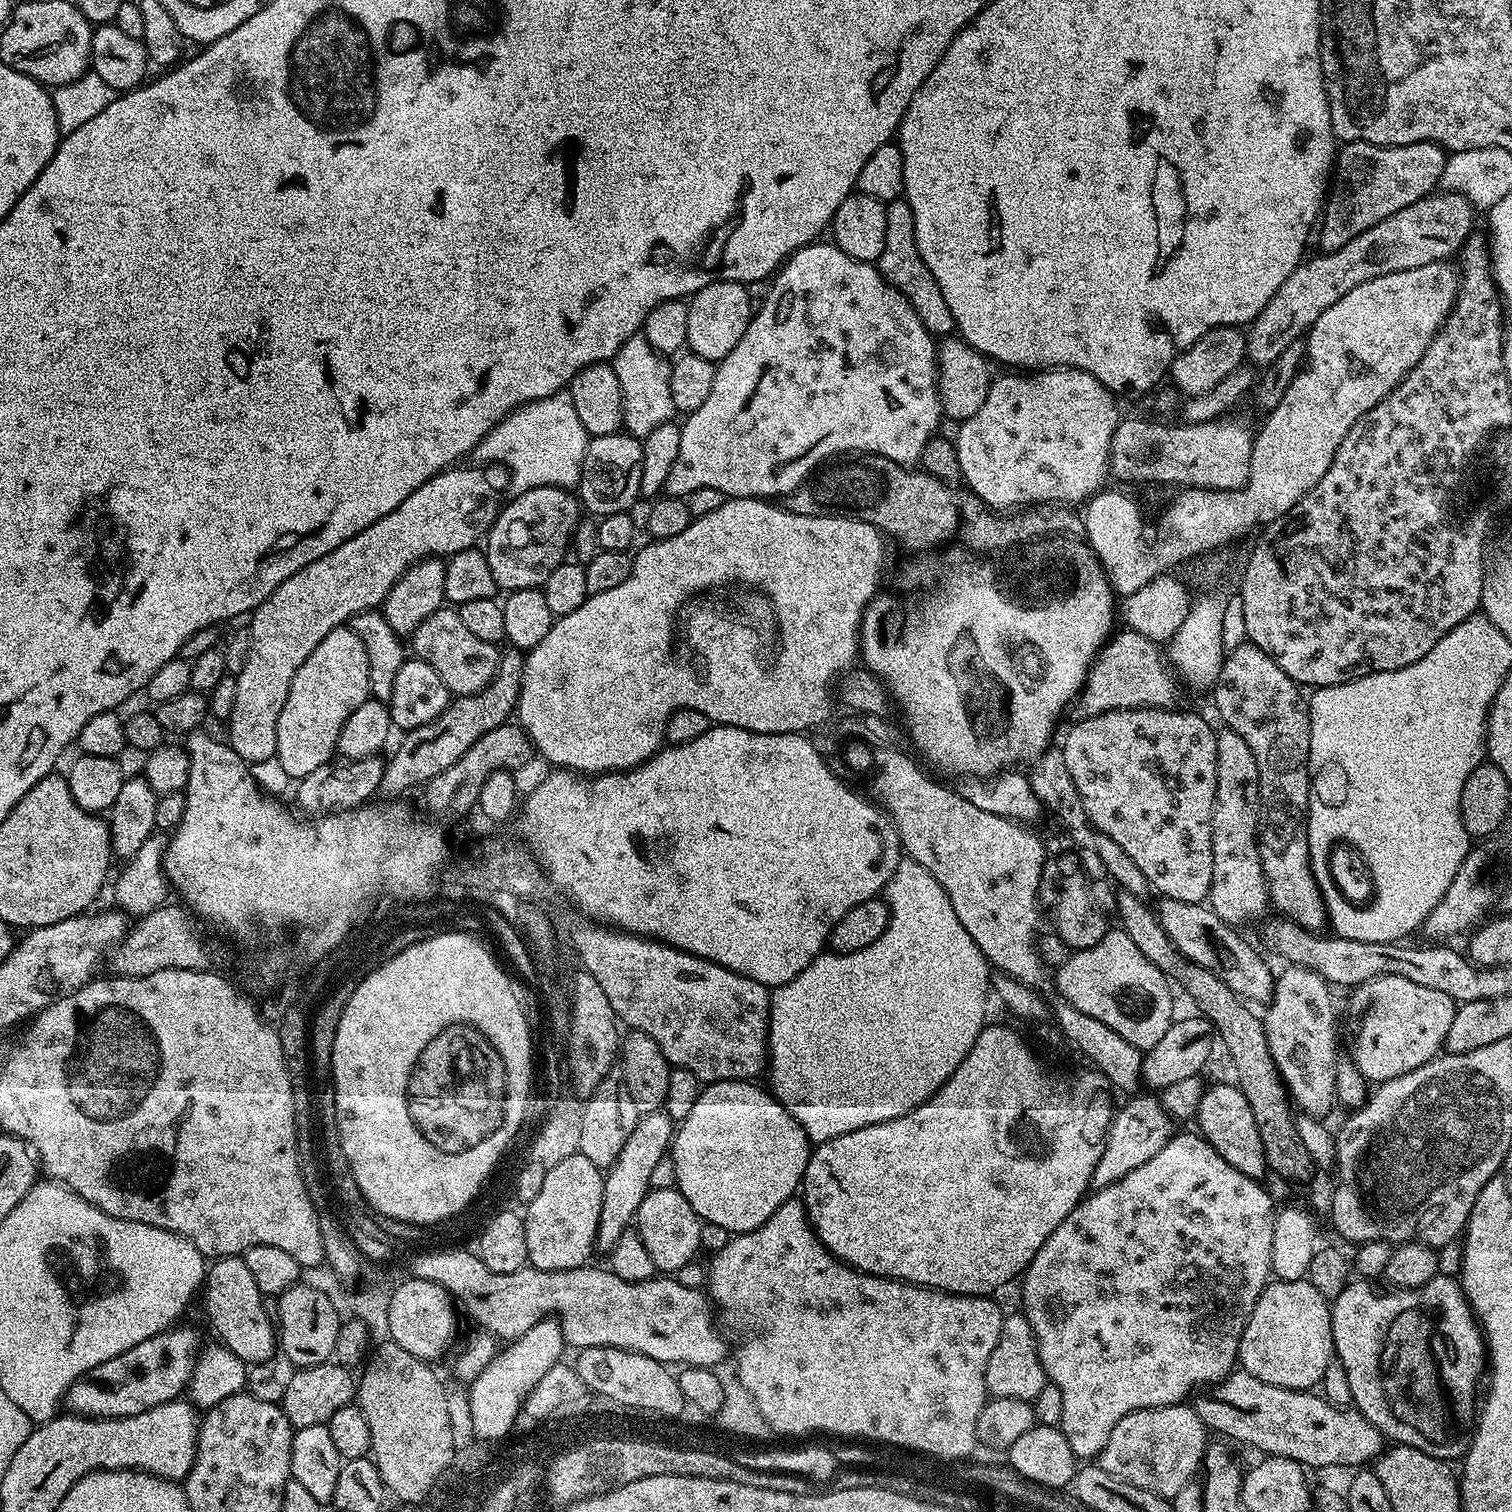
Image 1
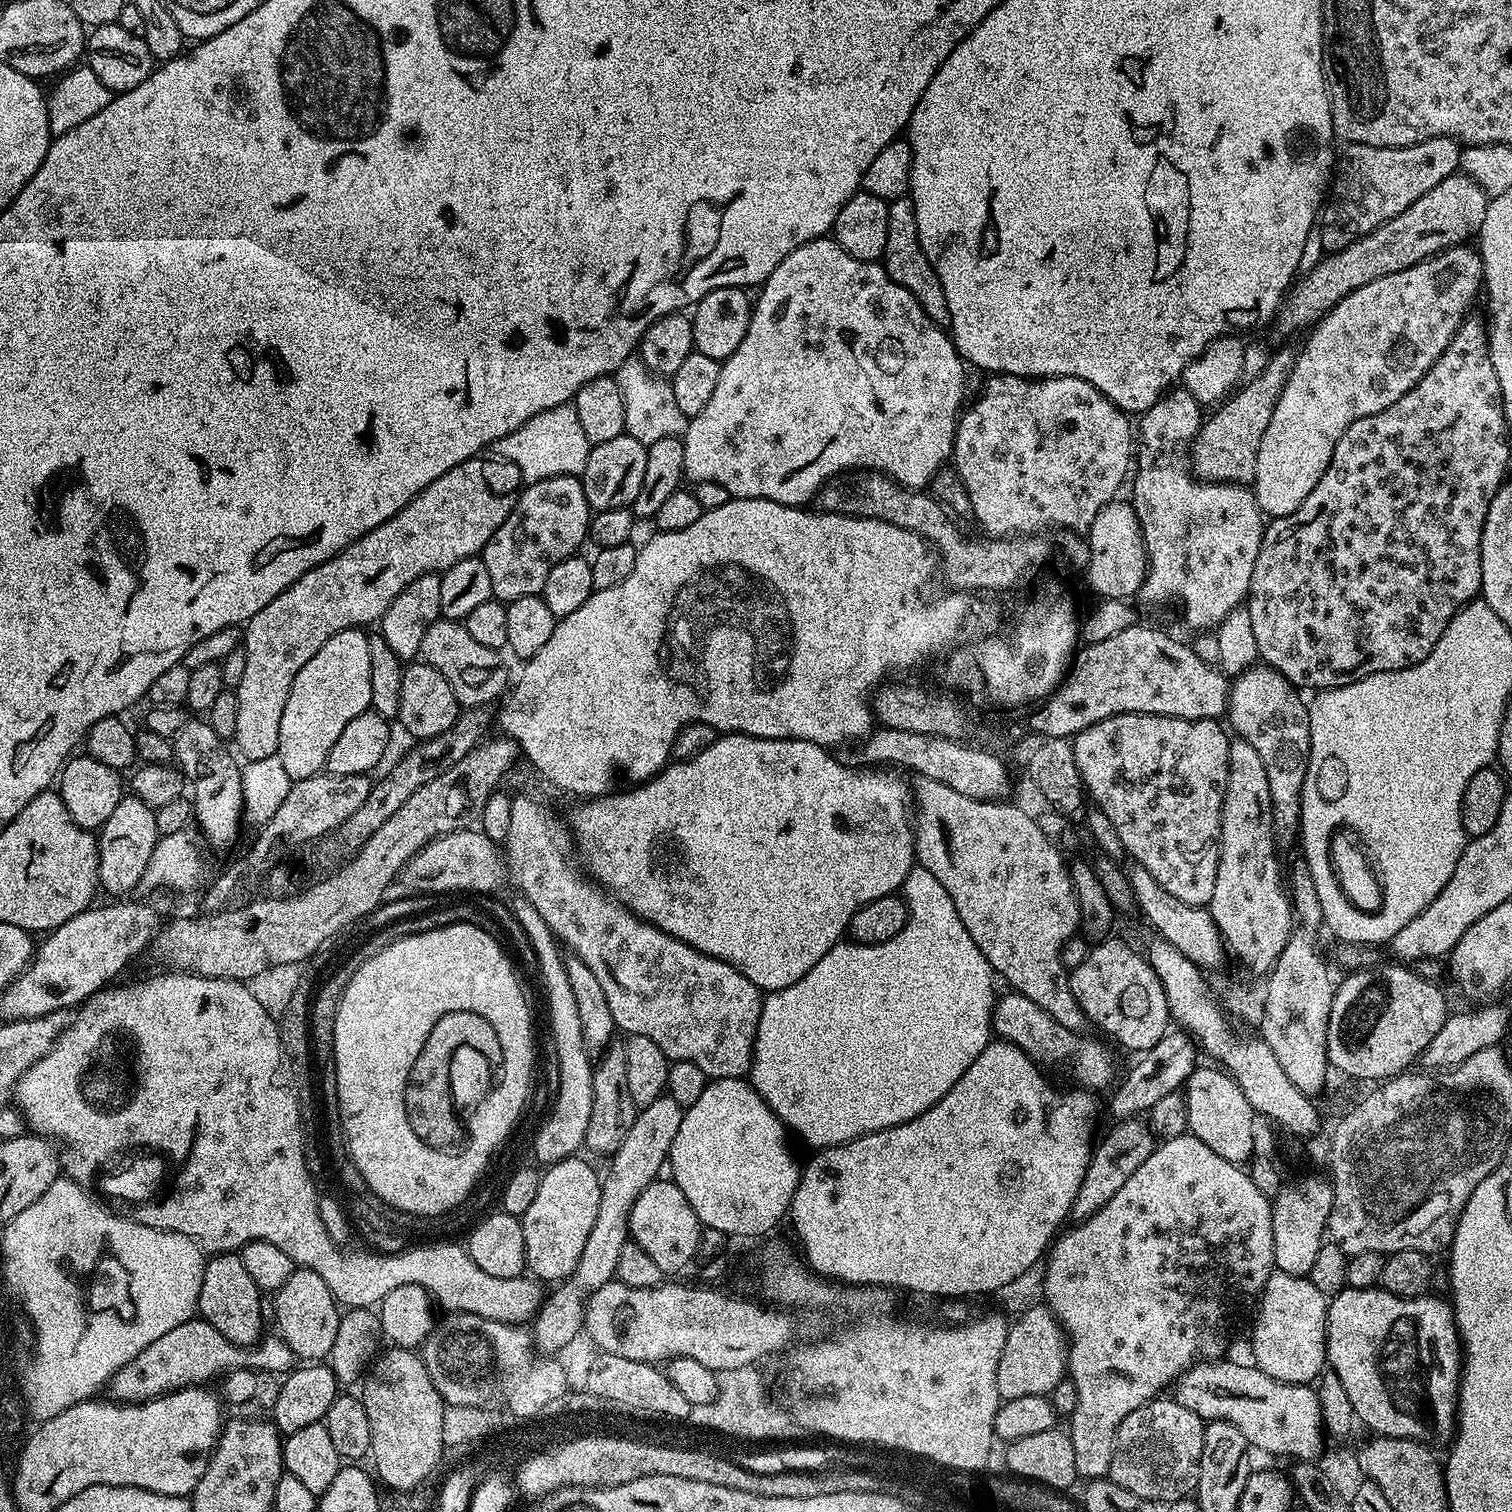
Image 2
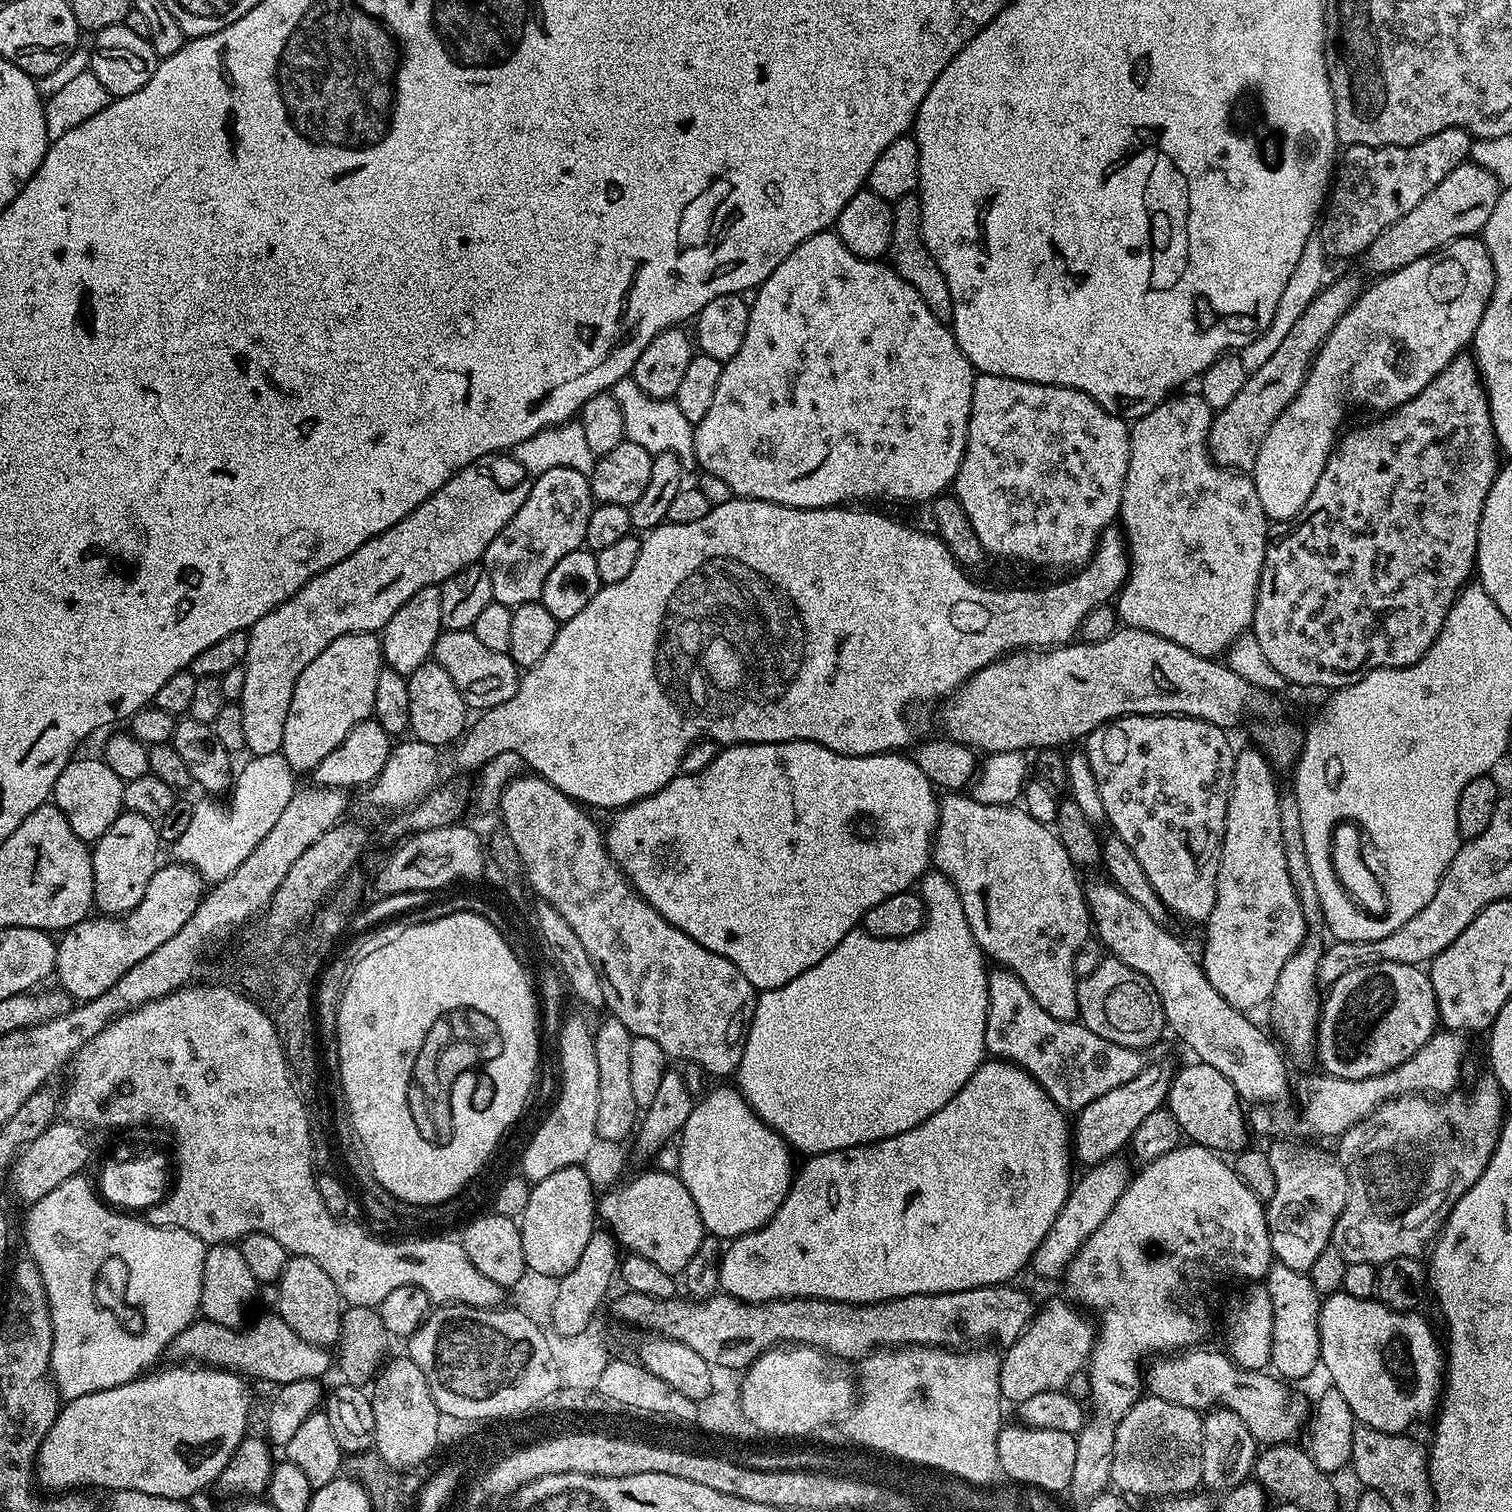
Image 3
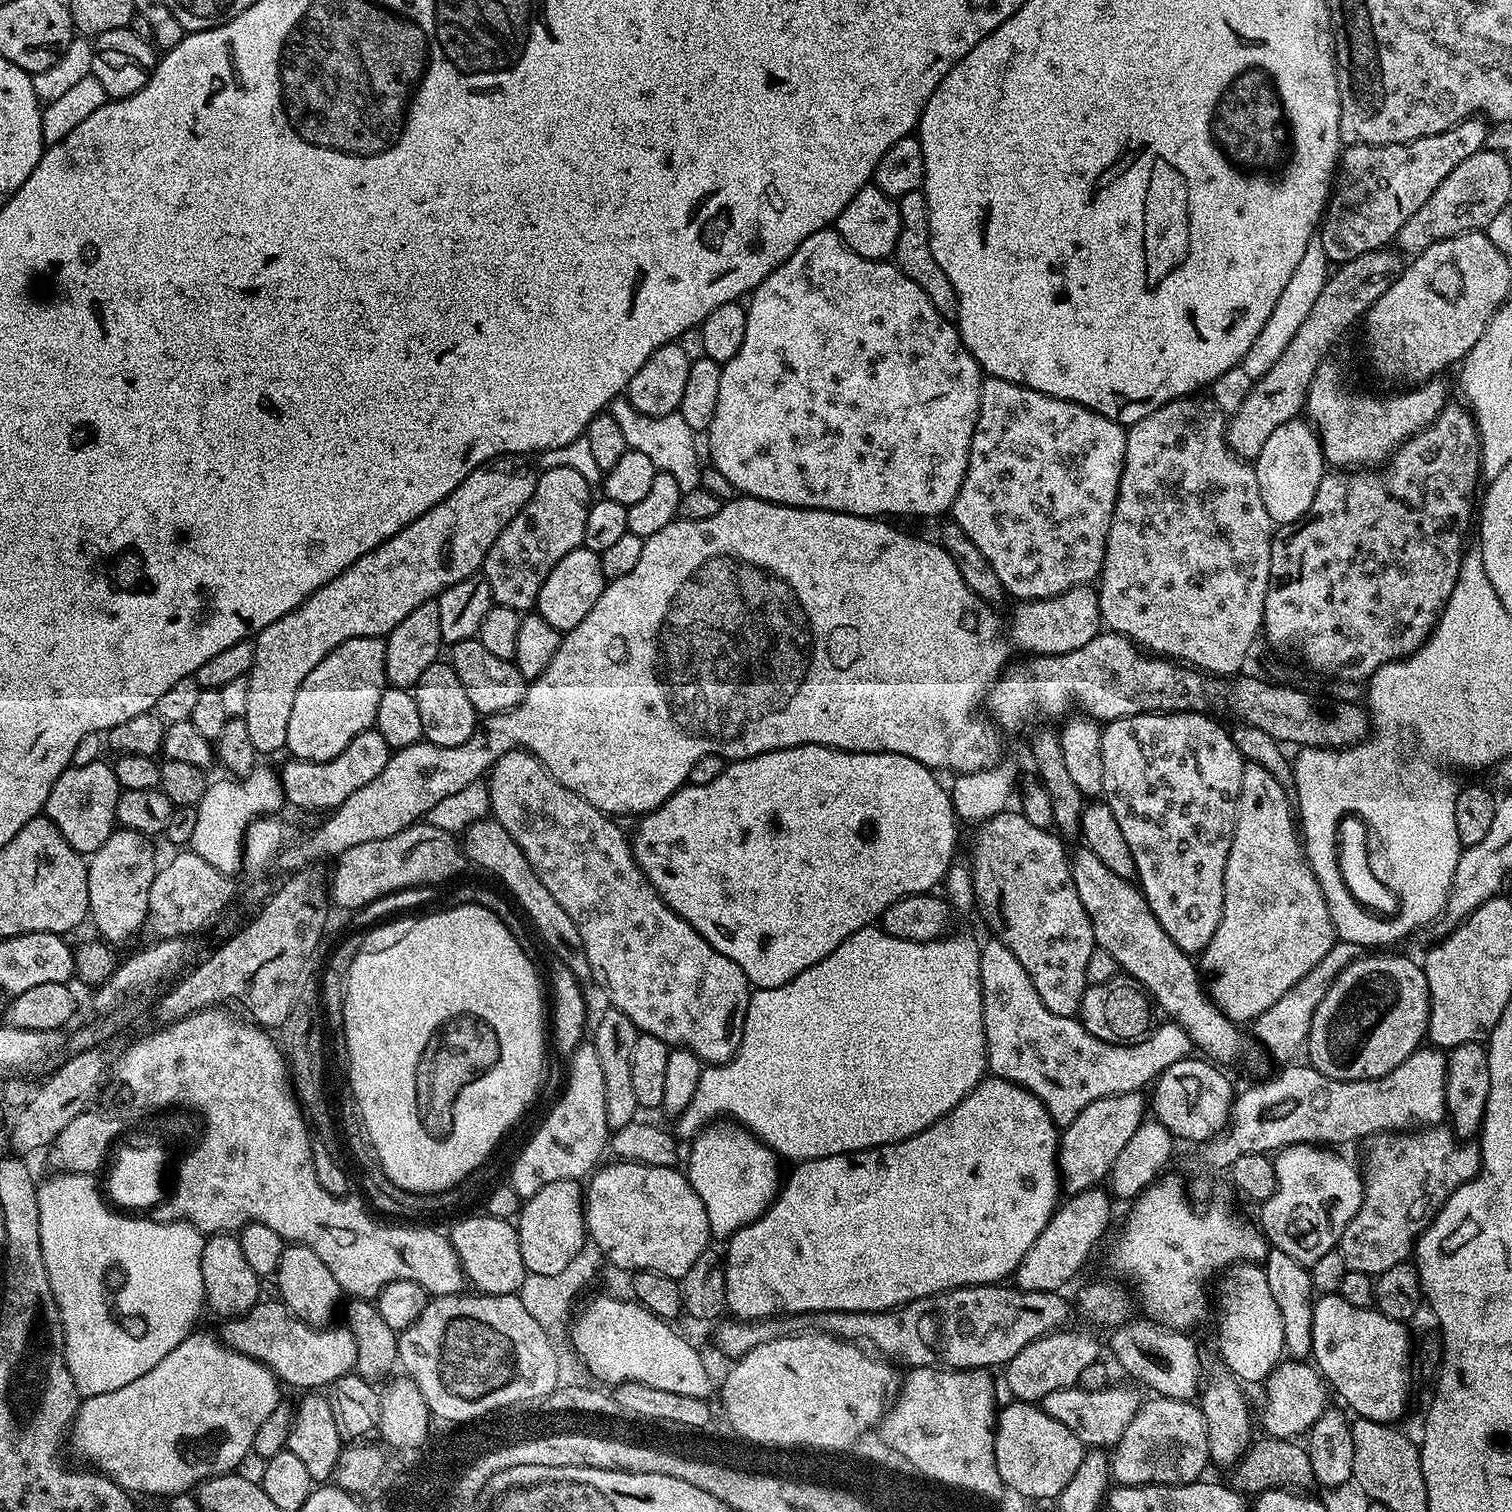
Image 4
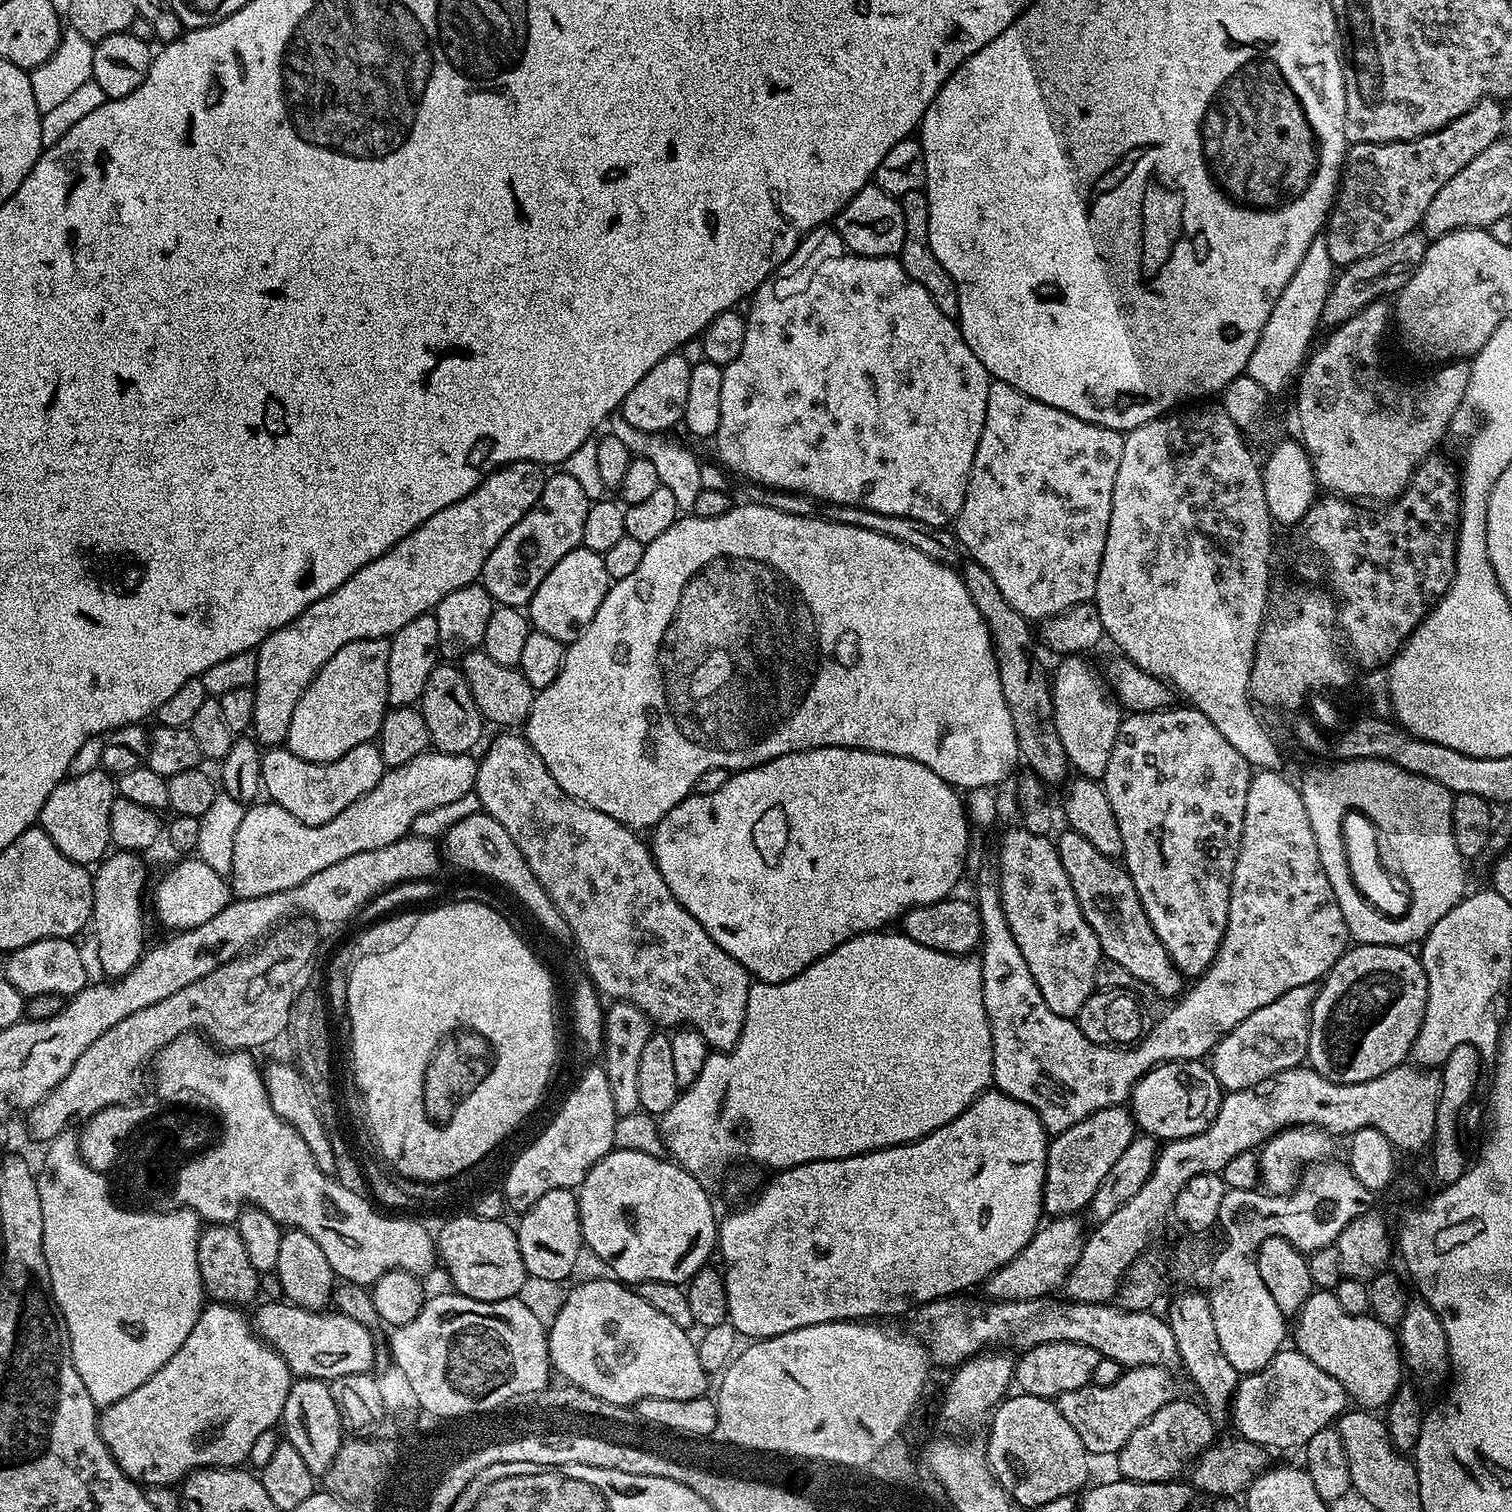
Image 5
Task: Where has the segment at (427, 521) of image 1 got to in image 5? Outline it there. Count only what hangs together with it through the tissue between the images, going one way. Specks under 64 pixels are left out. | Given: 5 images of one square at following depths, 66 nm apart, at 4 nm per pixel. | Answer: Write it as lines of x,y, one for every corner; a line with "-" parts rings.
514,462
497,468
466,498
426,518
422,526
386,554
346,578
338,590
318,598
298,618
271,632
255,649
258,674
251,726
255,739
264,746
280,746
287,741
294,706
298,706
308,683
342,646
355,640
391,638
406,622
429,615
446,594
477,583
490,552
538,502
545,479
545,469
534,462

